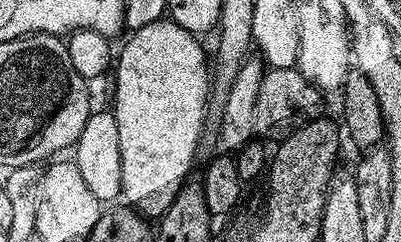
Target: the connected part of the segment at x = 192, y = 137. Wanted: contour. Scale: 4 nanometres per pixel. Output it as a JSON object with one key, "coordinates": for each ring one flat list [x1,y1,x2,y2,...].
{"coordinates":[[164,17,130,32,123,52,118,52,113,67,117,134,121,137,122,198,126,206,155,221,173,205,177,193,192,174,191,162,203,135,203,118,209,115,209,55,203,52,200,40,181,29,170,17]]}

